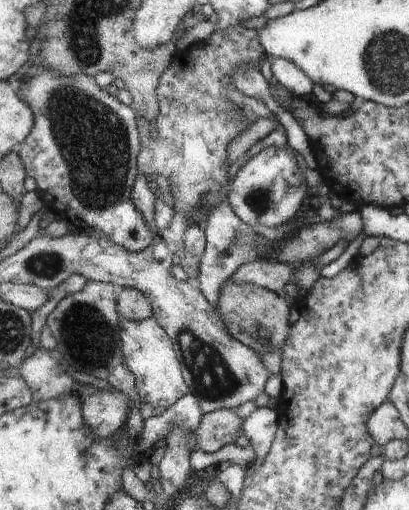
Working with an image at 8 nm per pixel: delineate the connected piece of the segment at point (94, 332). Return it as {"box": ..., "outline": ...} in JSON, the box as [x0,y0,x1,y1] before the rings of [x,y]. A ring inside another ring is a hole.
{"box":[46,281,141,406],"outline":[[[87,281],[79,292],[59,301],[49,314],[46,325],[51,330],[60,350],[75,369],[89,376],[107,380],[117,391],[127,395],[132,405],[141,406],[136,378],[126,365],[122,353],[121,316],[116,304],[118,286],[103,281]]]}

